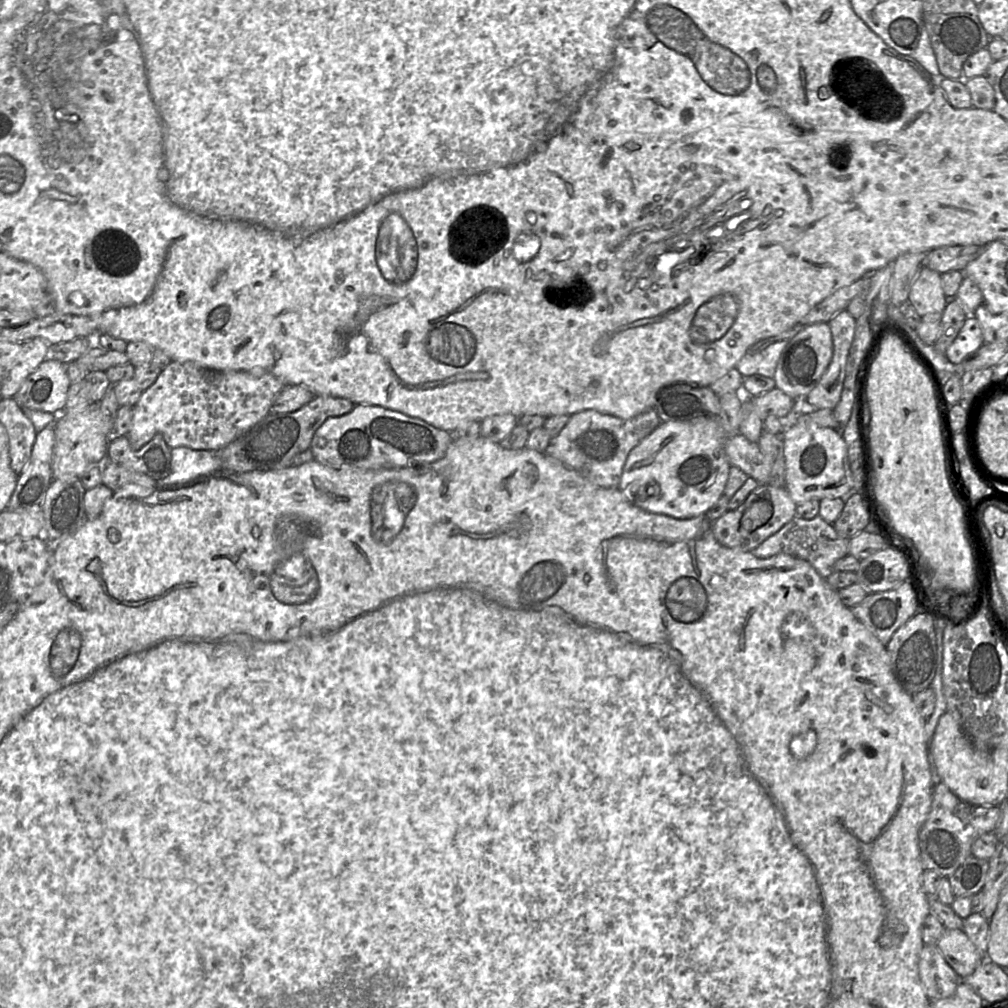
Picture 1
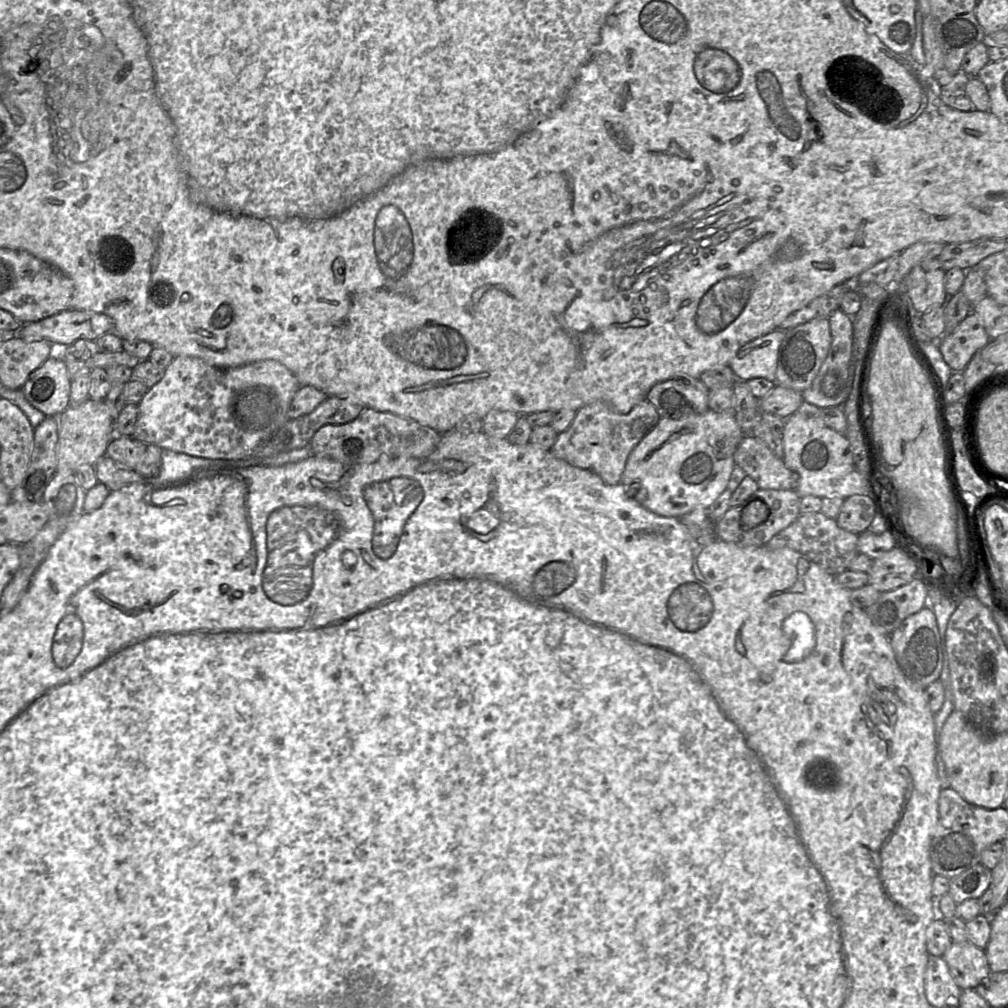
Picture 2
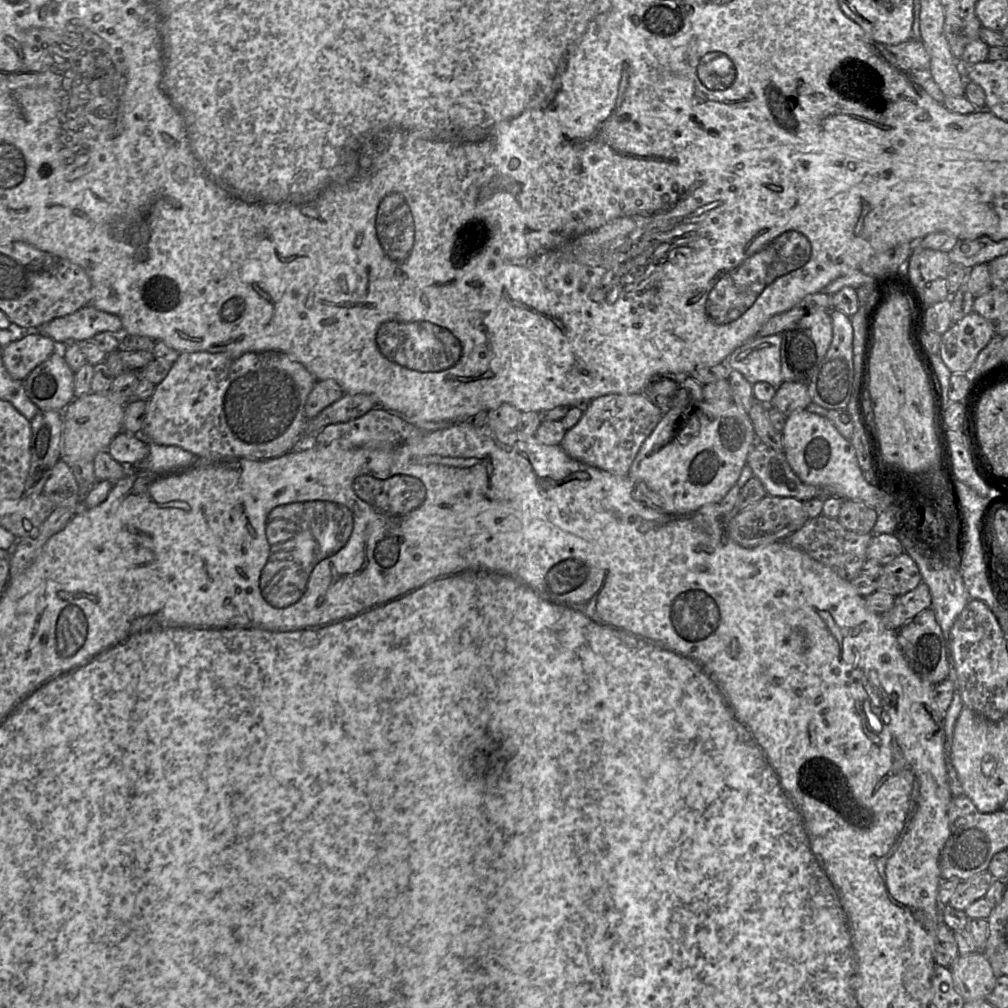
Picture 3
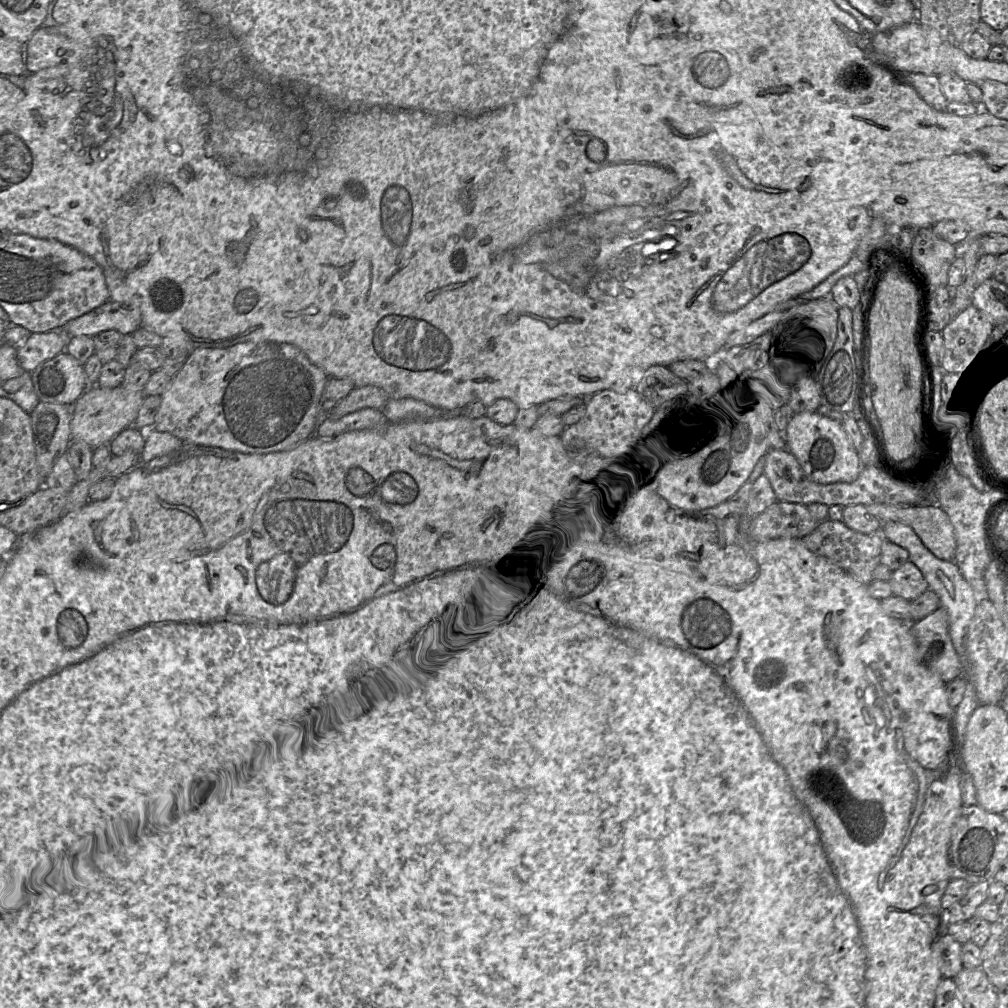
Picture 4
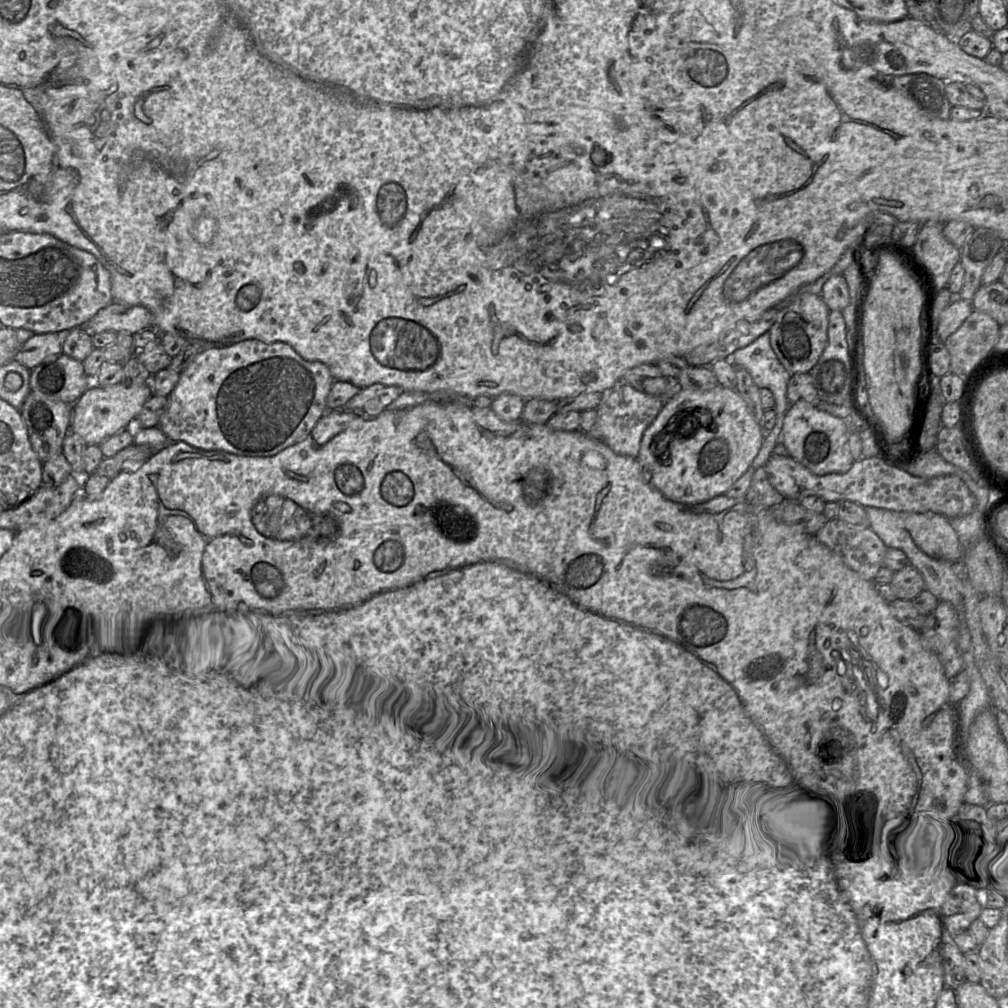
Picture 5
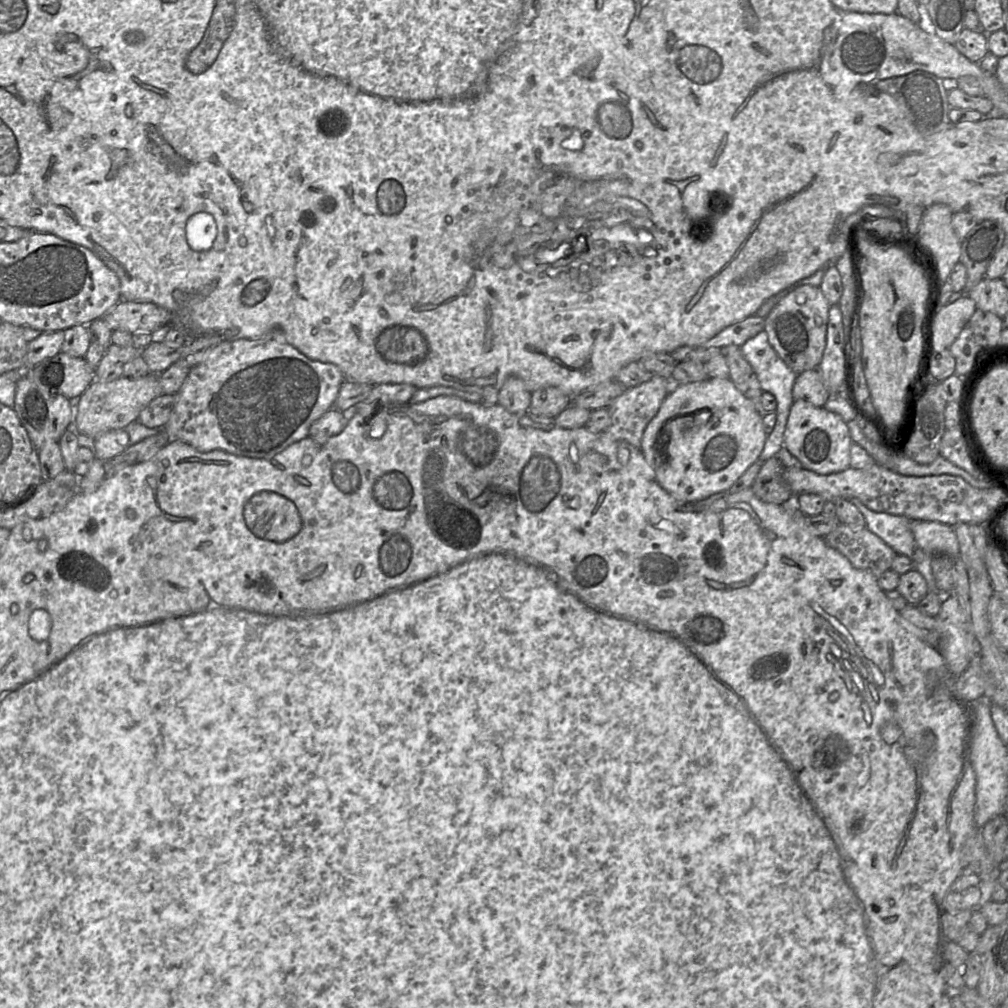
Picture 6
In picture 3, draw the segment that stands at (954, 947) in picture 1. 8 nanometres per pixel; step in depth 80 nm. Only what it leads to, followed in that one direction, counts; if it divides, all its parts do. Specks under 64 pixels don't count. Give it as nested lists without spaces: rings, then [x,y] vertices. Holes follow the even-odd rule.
[[[981,950],[959,955],[950,967],[955,988],[965,1002],[986,1000],[995,986],[996,977]]]

